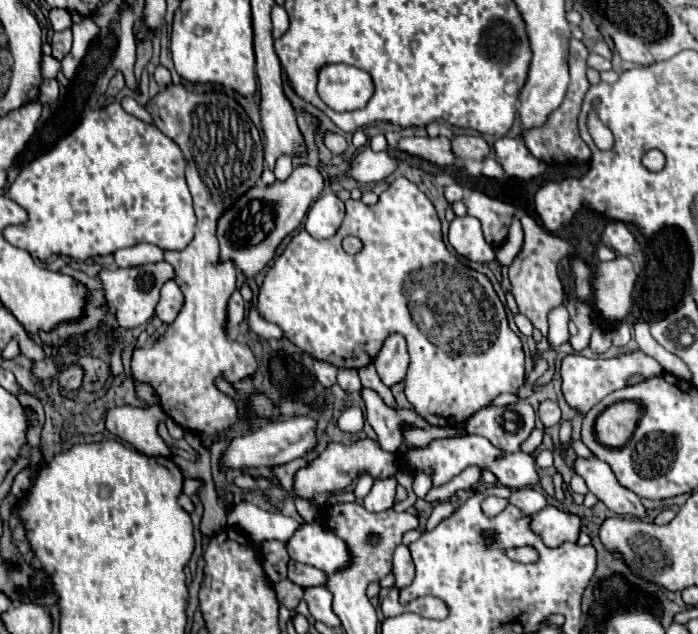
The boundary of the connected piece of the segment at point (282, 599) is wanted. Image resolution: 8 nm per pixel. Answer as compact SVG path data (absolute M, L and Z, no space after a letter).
M288 578L276 582L276 596L278 596L278 602L284 604L288 610L294 610L300 602L300 598L304 596L304 590L300 586L296 586L294 582L290 582Z

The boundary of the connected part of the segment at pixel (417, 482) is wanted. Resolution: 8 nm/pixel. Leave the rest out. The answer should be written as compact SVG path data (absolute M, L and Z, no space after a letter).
M416 472L414 474L414 486L412 486L414 494L418 498L424 498L430 488L432 488L432 474L428 474L428 472Z

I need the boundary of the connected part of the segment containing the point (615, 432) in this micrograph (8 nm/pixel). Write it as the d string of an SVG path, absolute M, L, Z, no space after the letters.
M612 404L594 424L596 440L606 448L622 448L632 438L636 420L640 416L638 404Z

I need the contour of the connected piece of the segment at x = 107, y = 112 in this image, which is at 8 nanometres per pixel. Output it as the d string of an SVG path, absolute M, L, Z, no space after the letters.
M120 102L88 110L68 136L24 166L6 190L6 196L28 212L28 220L18 226L8 226L2 236L40 262L46 262L52 254L86 260L90 256L114 254L120 248L142 242L156 244L162 250L184 250L194 238L196 226L192 196L184 180L184 166L186 160L178 144L168 140L156 126L144 124L136 116L124 112Z

